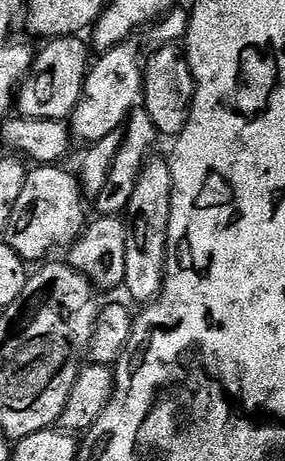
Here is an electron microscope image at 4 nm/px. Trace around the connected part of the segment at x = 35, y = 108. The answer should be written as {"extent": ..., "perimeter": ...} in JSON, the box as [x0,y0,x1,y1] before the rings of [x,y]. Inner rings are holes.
{"extent":[17,35,89,121],"perimeter":[[[79,35],[73,37],[56,37],[54,39],[48,40],[44,45],[47,46],[45,46],[43,50],[40,48],[35,54],[34,61],[31,62],[30,75],[23,80],[23,84],[20,85],[17,90],[17,113],[18,116],[28,117],[29,119],[53,119],[54,121],[67,121],[68,118],[70,118],[71,112],[77,107],[77,103],[81,99],[81,91],[85,87],[85,79],[87,78],[87,71],[89,68],[89,57],[87,61],[87,49],[89,53],[89,45],[88,42]]]}

